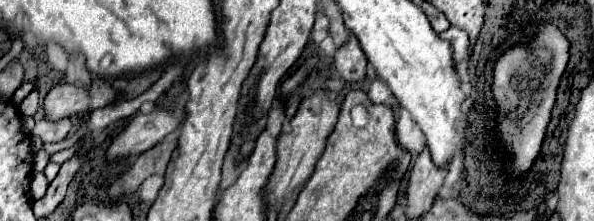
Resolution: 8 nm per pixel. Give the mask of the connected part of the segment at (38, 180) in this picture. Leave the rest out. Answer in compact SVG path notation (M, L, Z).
M33 173L33 179L31 179L31 195L33 195L33 199L43 197L45 191L47 191L47 185L49 185L49 181L45 179L45 175Z

